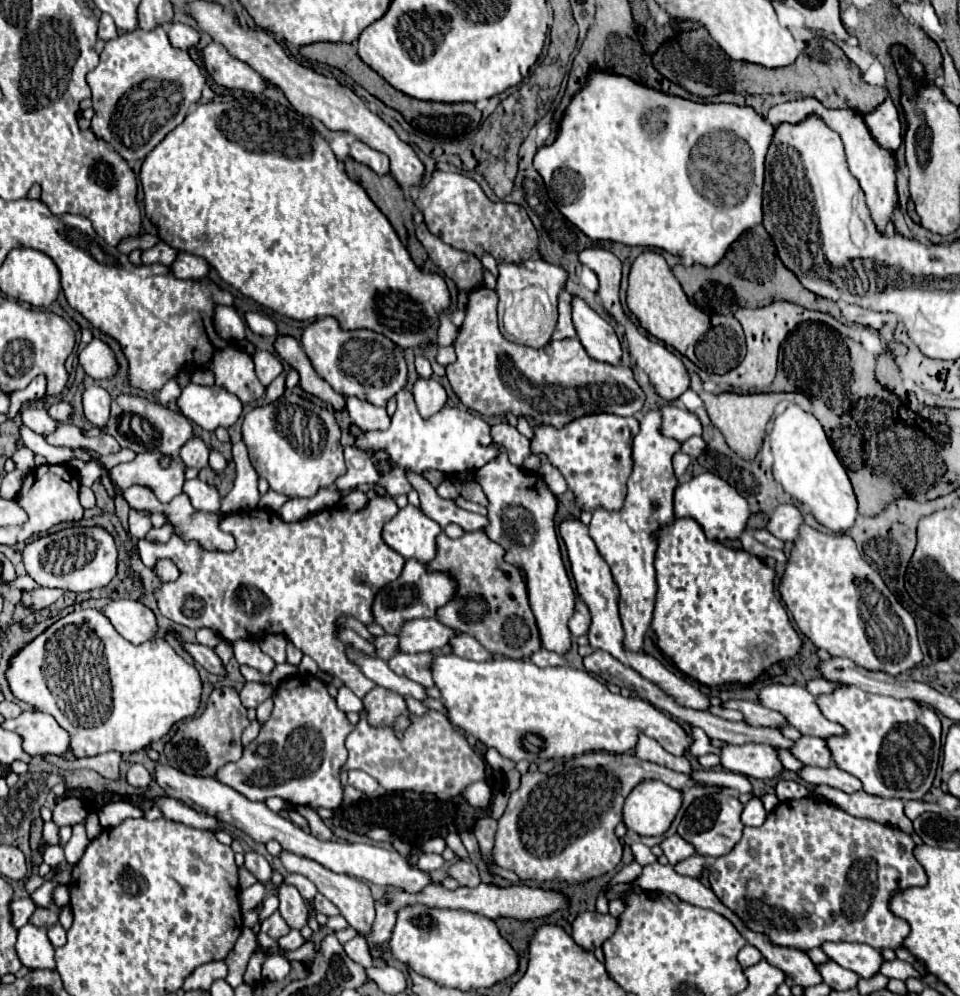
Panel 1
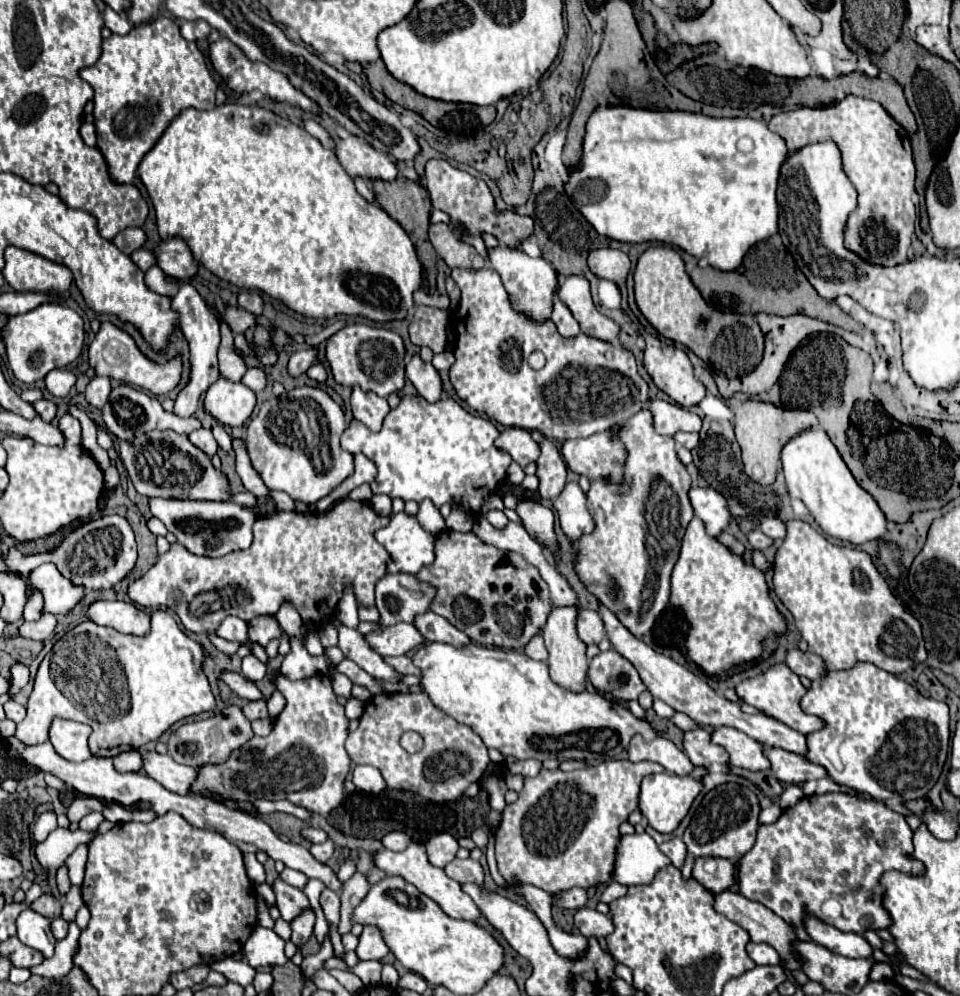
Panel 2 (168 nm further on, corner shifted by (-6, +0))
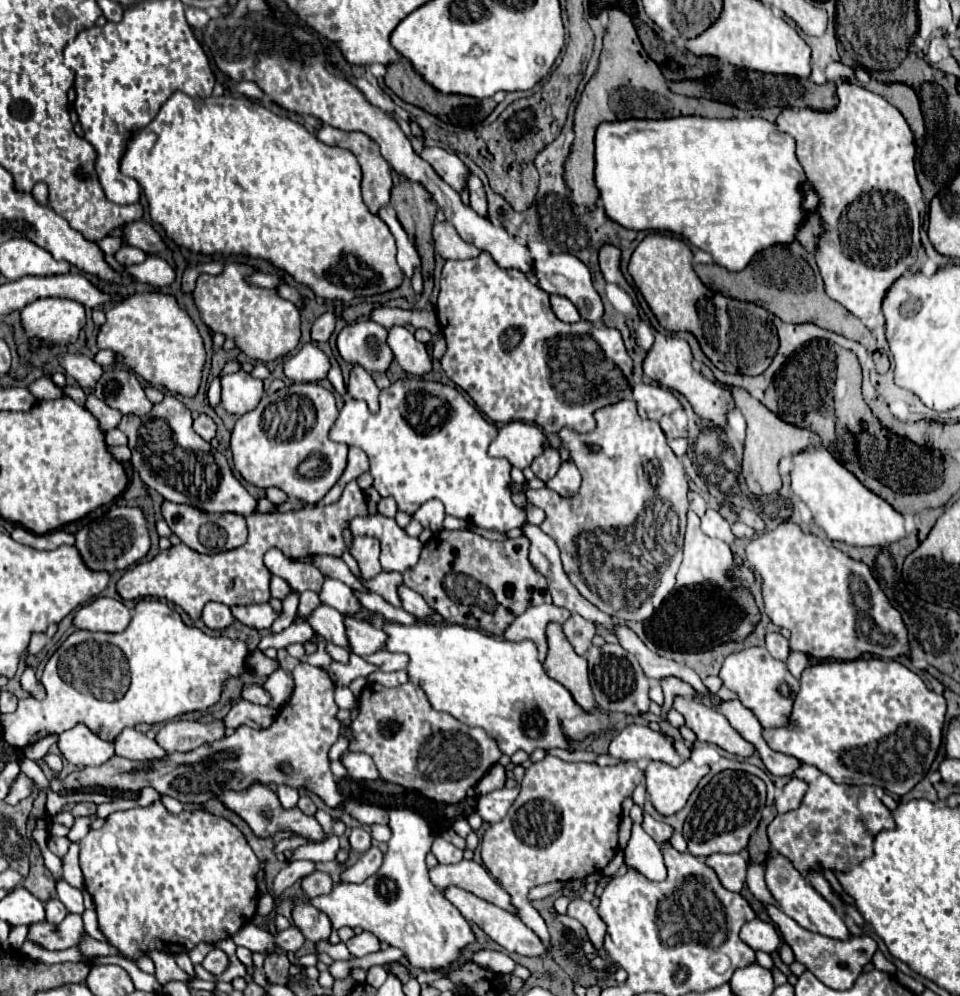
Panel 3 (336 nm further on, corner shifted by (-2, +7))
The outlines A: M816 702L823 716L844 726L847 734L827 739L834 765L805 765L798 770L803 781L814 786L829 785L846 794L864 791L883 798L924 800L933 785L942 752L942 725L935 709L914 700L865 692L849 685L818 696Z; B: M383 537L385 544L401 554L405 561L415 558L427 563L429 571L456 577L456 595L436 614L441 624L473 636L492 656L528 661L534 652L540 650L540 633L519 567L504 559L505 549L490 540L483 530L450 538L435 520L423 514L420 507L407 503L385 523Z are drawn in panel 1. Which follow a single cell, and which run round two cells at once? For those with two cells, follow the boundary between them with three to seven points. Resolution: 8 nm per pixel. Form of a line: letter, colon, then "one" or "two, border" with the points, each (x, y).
A: two, border (834, 765), (854, 775), (861, 782), (864, 790)
B: two, border (443, 532), (435, 539), (435, 555), (427, 563)

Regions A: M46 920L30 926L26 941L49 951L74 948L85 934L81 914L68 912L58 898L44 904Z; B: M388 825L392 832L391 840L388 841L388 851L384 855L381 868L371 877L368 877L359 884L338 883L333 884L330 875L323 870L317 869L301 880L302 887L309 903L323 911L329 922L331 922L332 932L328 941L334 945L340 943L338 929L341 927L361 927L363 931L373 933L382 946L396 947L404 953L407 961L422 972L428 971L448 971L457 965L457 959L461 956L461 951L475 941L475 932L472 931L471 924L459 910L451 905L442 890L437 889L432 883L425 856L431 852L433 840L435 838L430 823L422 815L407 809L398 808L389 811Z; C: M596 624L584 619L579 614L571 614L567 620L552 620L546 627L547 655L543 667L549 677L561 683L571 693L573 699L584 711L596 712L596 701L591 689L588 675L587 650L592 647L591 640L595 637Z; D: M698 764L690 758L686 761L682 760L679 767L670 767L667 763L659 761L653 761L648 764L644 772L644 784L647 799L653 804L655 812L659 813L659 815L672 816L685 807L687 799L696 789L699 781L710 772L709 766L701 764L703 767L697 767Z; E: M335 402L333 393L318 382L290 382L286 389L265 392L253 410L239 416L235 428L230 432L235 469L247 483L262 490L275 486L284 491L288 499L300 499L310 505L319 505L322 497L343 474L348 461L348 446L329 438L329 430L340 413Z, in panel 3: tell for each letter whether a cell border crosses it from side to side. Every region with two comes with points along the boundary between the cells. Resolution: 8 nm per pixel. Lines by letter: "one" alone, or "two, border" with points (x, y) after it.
A: two, border (67, 911), (58, 923), (51, 923), (46, 919)
B: two, border (334, 885), (327, 894), (308, 898)
C: two, border (562, 621), (562, 631), (568, 642), (577, 652), (585, 656)
D: one
E: one

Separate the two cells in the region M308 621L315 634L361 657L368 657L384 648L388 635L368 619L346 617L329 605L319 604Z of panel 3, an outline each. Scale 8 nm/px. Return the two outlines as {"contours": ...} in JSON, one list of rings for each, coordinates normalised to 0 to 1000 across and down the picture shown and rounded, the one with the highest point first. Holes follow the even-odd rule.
{"contours":[[[[332,606],[332,608],[324,614],[321,623],[324,630],[326,630],[328,637],[366,655],[358,618],[353,615],[351,611],[343,607]]],[[[360,619],[358,623],[366,655],[381,661],[400,651],[404,638],[399,632],[389,629],[383,621]]]]}

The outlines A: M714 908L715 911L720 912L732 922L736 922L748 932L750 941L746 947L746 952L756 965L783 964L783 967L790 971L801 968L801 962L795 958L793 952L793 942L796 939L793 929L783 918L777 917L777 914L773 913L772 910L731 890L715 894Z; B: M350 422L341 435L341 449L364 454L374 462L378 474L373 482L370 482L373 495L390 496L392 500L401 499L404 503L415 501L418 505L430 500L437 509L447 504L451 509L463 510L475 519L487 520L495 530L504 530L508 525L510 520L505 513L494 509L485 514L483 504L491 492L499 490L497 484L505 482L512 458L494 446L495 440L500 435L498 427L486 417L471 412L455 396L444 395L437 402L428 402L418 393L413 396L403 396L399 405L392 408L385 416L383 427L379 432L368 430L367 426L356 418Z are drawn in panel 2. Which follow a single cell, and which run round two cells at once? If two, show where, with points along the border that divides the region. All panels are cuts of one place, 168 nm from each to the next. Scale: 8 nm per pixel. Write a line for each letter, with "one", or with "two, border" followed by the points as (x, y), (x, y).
A: two, border (750, 941), (768, 943), (777, 952), (782, 963)
B: one

